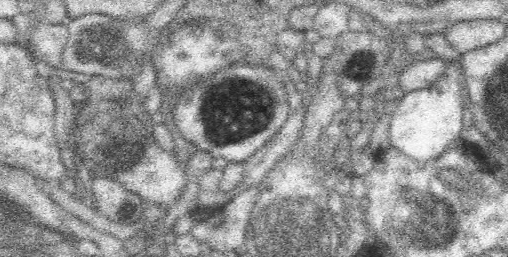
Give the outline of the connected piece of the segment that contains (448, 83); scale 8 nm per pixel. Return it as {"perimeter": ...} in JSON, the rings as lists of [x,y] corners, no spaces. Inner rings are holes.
{"perimeter":[[[451,62],[431,87],[410,91],[403,99],[392,103],[387,110],[389,113],[388,138],[385,146],[401,152],[413,160],[423,164],[430,159],[439,157],[449,149],[454,141],[460,140],[463,124],[461,123],[463,110],[466,107],[466,82],[462,66],[458,62]]]}

